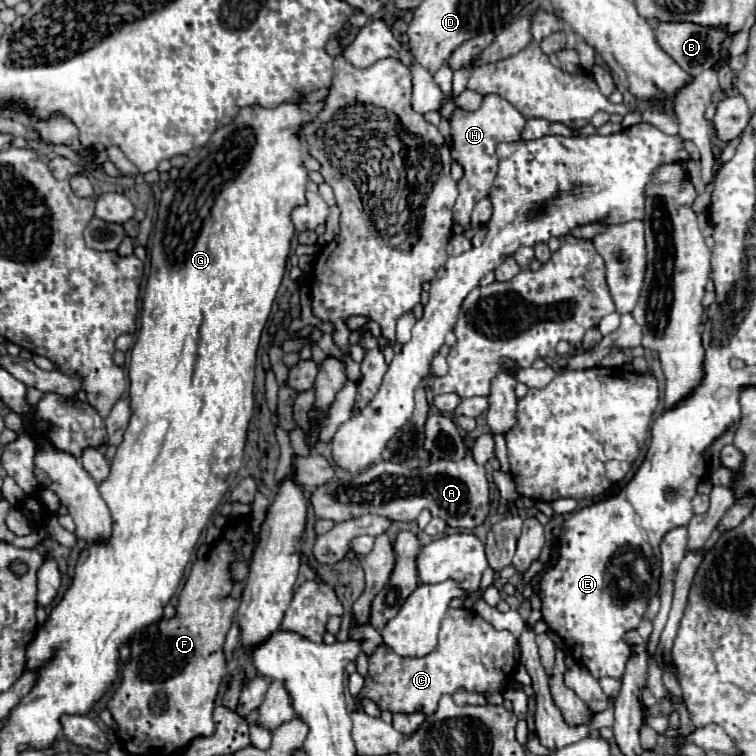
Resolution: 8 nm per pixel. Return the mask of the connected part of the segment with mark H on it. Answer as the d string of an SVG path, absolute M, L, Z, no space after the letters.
M488 94L484 96L484 102L476 112L466 112L462 108L456 108L450 120L450 128L452 128L452 140L454 140L452 158L464 166L464 178L458 182L460 196L456 200L452 214L454 214L454 222L458 222L460 226L468 226L474 204L488 196L488 190L494 182L494 176L498 170L494 148L498 142L512 142L520 138L522 114L516 108L512 108L508 100L496 94Z

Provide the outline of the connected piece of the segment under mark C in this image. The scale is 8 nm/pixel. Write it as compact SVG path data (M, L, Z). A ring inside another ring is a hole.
M450 608L442 620L438 646L422 658L402 658L394 654L386 644L378 646L368 658L368 676L362 696L374 700L380 710L388 712L422 712L434 714L442 694L454 694L464 688L490 696L504 692L512 672L518 666L514 656L516 638L506 630L496 630L492 624L482 620L476 612L464 608Z

